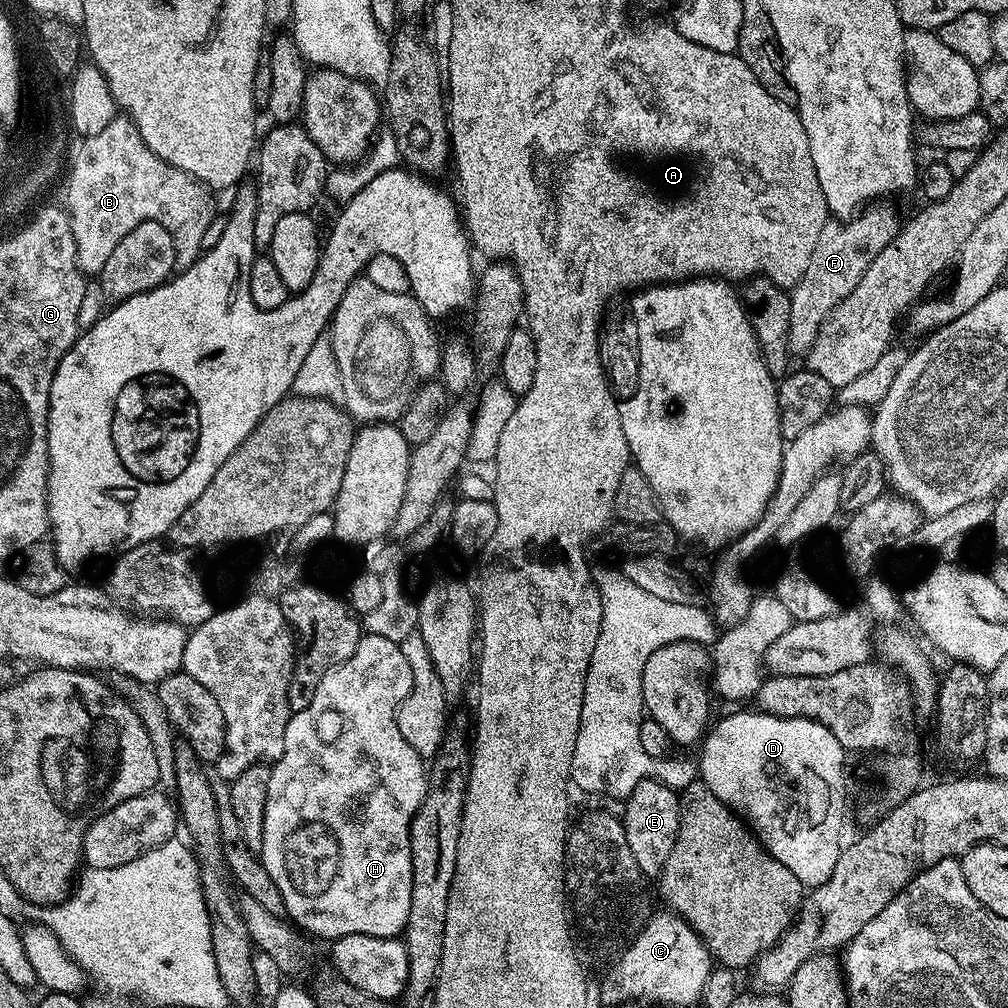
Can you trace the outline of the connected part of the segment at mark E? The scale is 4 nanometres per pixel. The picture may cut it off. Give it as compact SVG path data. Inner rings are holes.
M649 778L638 782L623 804L626 843L630 845L630 854L634 854L634 862L638 862L641 877L659 877L662 866L666 866L666 858L670 858L670 850L674 850L674 838L678 838L680 797L677 789Z

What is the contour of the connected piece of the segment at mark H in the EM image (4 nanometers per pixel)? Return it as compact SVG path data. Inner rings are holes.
M361 635L358 650L346 658L338 666L334 666L318 682L318 690L314 690L314 698L310 698L310 706L301 712L292 712L288 717L286 738L282 754L271 765L270 790L266 790L266 818L262 826L262 850L258 854L266 866L266 874L274 878L274 886L282 894L284 911L287 919L297 929L303 930L309 937L325 936L328 942L342 938L346 934L366 934L374 938L399 937L406 926L406 918L410 918L410 898L412 897L412 851L410 850L410 830L414 814L422 806L424 797L428 795L430 776L424 773L425 757L420 756L402 738L402 730L398 730L396 707L410 694L412 675L410 665L402 655L400 645L390 642L390 638Z

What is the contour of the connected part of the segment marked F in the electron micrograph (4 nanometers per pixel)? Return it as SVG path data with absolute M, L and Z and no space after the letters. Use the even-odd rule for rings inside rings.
M880 202L873 203L851 220L841 222L832 218L822 226L822 234L818 234L818 242L814 242L814 250L810 254L810 262L806 262L802 278L790 289L792 301L788 348L793 355L807 353L822 321L846 294L850 294L850 290L858 284L872 259L900 231L901 221L899 219L896 221L895 214L887 212L882 205Z

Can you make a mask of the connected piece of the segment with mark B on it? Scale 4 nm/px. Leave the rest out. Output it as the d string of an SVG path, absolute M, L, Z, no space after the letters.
M127 118L112 120L106 130L83 137L81 144L84 145L77 150L76 157L72 160L72 173L68 176L68 204L66 203L66 211L74 230L74 246L80 269L85 274L99 274L102 266L106 266L106 258L110 258L114 246L118 246L118 242L126 238L126 234L130 234L134 226L147 220L158 222L166 226L166 230L170 230L170 238L174 238L177 269L189 268L202 251L202 234L206 234L210 222L218 214L218 208L212 201L213 193L190 174L155 156L150 146L142 142L132 121Z

